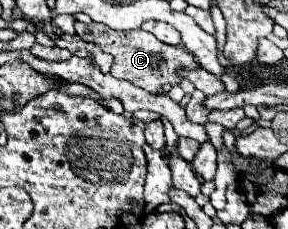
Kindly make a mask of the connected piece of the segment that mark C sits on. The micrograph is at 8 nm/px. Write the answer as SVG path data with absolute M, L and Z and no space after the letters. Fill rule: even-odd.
M76 21L76 33L84 39L90 41L94 45L98 45L102 51L110 53L114 57L114 69L110 69L110 75L116 79L126 79L130 83L134 83L136 87L146 89L148 93L160 93L162 87L168 85L180 85L180 81L184 79L182 75L178 75L180 69L196 69L198 61L192 53L188 53L182 47L172 47L166 45L162 41L158 41L152 33L142 31L142 29L134 29L130 33L126 31L114 31L106 25L98 25L98 23L80 23Z

